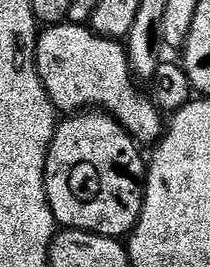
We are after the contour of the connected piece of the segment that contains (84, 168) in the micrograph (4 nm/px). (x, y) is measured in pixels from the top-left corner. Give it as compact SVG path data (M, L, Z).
M80 111L56 124L55 137L47 152L47 198L56 222L64 230L80 229L82 233L116 239L126 238L134 230L143 214L148 167L135 145L138 145L136 138L106 111Z

